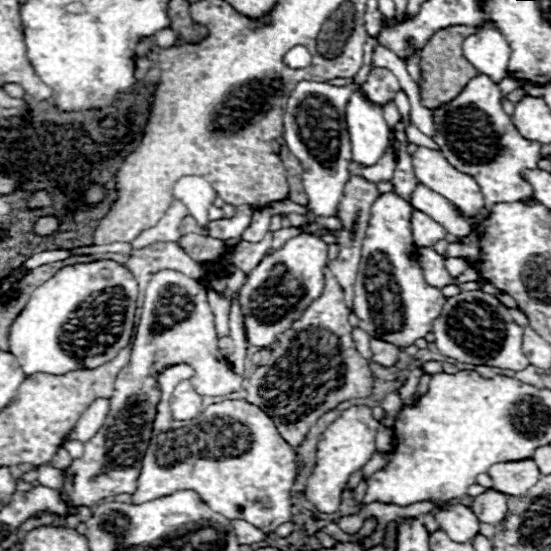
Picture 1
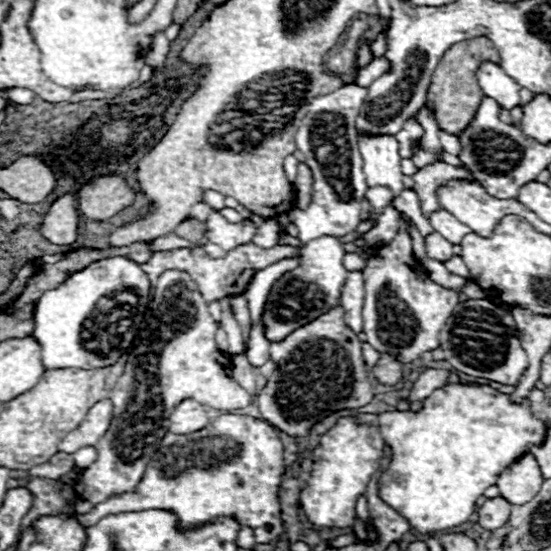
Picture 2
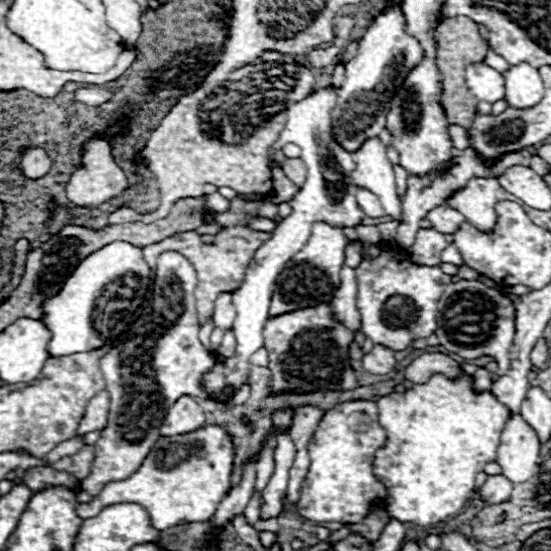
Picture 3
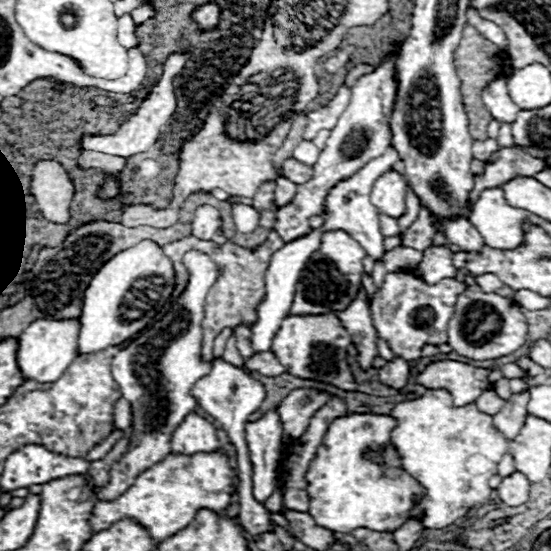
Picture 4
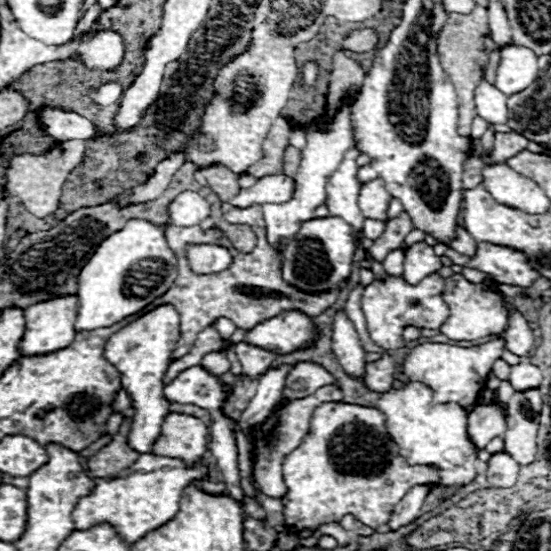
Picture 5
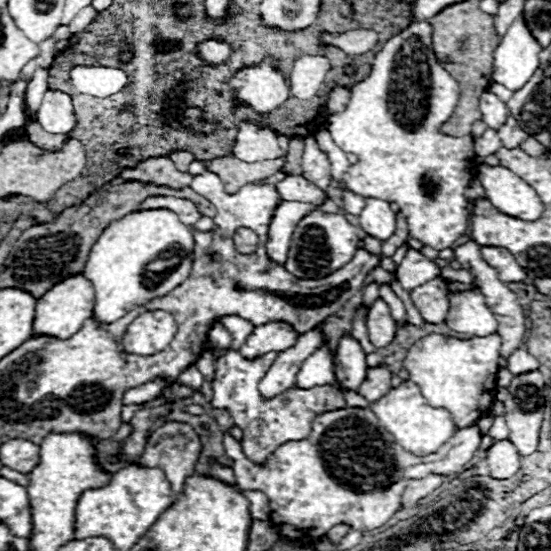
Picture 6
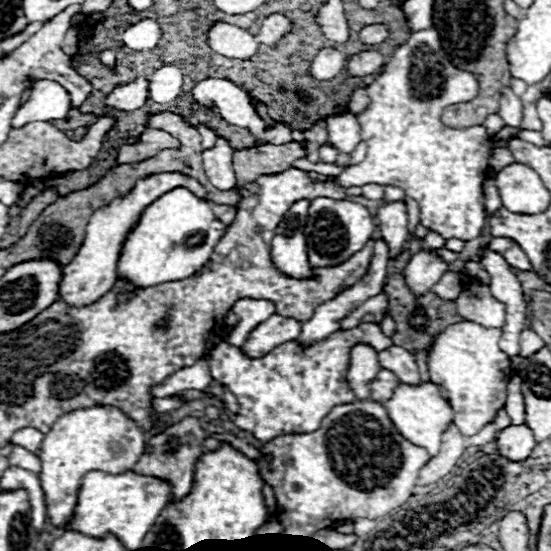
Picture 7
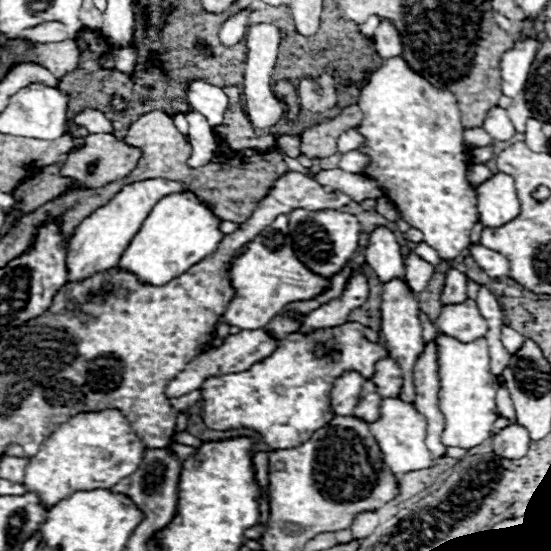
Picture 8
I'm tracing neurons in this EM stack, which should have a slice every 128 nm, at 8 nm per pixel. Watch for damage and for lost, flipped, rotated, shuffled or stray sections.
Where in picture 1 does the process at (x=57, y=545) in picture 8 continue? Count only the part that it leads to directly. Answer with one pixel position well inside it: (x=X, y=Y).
(x=233, y=456)

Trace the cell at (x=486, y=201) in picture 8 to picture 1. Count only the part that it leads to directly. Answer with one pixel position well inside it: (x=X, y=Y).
(x=548, y=188)

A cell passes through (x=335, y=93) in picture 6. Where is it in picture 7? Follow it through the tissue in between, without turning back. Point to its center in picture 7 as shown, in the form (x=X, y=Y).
(x=359, y=100)

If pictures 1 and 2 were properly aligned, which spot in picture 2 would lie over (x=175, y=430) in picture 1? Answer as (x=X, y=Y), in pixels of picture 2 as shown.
(x=179, y=438)

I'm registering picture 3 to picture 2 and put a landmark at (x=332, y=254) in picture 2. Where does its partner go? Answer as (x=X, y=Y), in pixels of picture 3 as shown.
(x=324, y=243)

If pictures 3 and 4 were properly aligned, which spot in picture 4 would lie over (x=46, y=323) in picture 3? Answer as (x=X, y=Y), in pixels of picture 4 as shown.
(x=59, y=332)

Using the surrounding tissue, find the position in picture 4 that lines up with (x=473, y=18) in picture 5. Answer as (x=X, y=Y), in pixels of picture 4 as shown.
(x=487, y=28)

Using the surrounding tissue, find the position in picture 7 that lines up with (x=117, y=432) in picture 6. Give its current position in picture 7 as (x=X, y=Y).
(x=128, y=419)

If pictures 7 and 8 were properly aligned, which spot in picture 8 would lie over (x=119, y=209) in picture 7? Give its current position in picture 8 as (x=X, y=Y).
(x=105, y=223)

